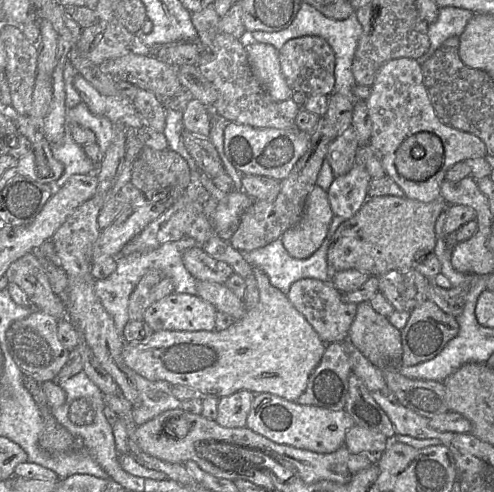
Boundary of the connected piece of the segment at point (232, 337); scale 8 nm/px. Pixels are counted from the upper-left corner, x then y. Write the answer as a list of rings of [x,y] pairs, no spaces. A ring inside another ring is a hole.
[[[253,268],[259,289],[258,304],[222,331],[161,330],[142,340],[125,343],[125,364],[150,381],[164,380],[218,398],[238,391],[270,393],[296,401],[321,361],[326,343],[286,294],[271,285],[262,270]]]

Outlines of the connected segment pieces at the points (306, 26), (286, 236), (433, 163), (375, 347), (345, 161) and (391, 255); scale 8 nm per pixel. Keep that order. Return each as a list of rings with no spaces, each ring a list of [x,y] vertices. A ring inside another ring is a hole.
[[[302,2],[294,20],[287,28],[277,32],[246,31],[243,35],[243,38],[240,40],[243,42],[256,41],[265,44],[271,44],[279,50],[287,41],[293,38],[299,38],[306,35],[316,35],[322,37],[331,46],[335,55],[334,91],[355,103],[355,101],[359,99],[353,95],[353,87],[357,83],[352,74],[352,62],[361,34],[362,26],[357,19],[356,12],[351,13],[351,15],[344,20],[335,20],[325,16],[312,5]]]
[[[315,184],[306,199],[302,219],[281,236],[288,254],[304,259],[315,253],[322,245],[333,217],[327,190]]]
[[[419,132],[405,139],[396,151],[398,172],[412,181],[425,181],[440,169],[444,147],[440,138],[429,132]]]
[[[369,301],[358,304],[348,341],[379,369],[401,365],[401,331],[377,313]]]
[[[352,125],[330,143],[327,159],[335,177],[345,175],[352,169],[359,146],[356,131]]]
[[[405,196],[368,198],[353,217],[345,220],[337,228],[327,252],[328,265],[335,272],[356,269],[370,276],[380,276],[393,270],[411,270],[417,252],[433,252],[436,248],[438,236],[435,232],[435,223],[447,206],[443,199],[424,203]]]

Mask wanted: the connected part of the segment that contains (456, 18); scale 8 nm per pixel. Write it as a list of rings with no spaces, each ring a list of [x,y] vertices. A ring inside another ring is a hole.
[[[439,8],[436,21],[428,28],[429,48],[420,58],[416,59],[417,62],[422,66],[446,39],[460,36],[473,14],[473,12],[463,8]]]

